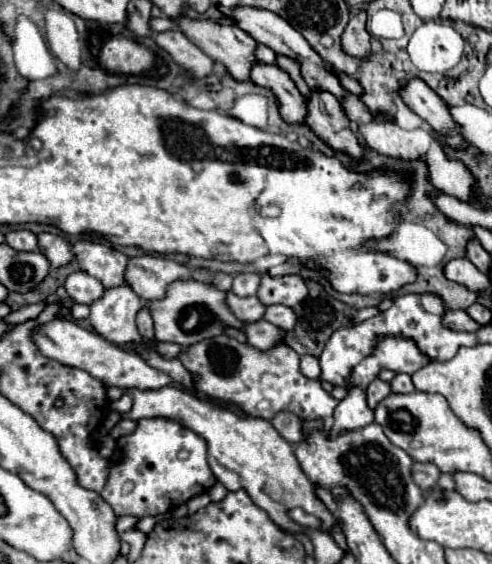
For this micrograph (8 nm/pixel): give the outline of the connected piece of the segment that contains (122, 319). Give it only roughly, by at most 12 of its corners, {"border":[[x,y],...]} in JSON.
{"border":[[129,286],[105,290],[89,322],[117,346],[151,348],[173,360],[183,346],[149,342],[135,326],[139,296]]}

